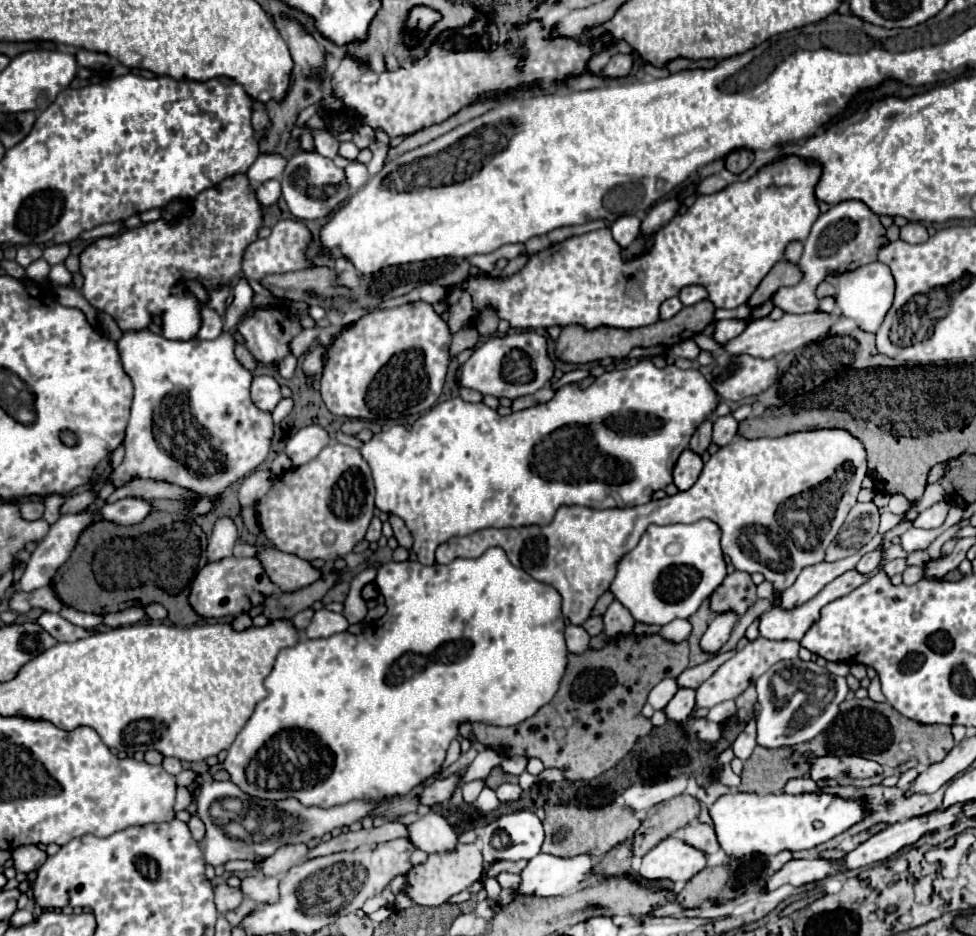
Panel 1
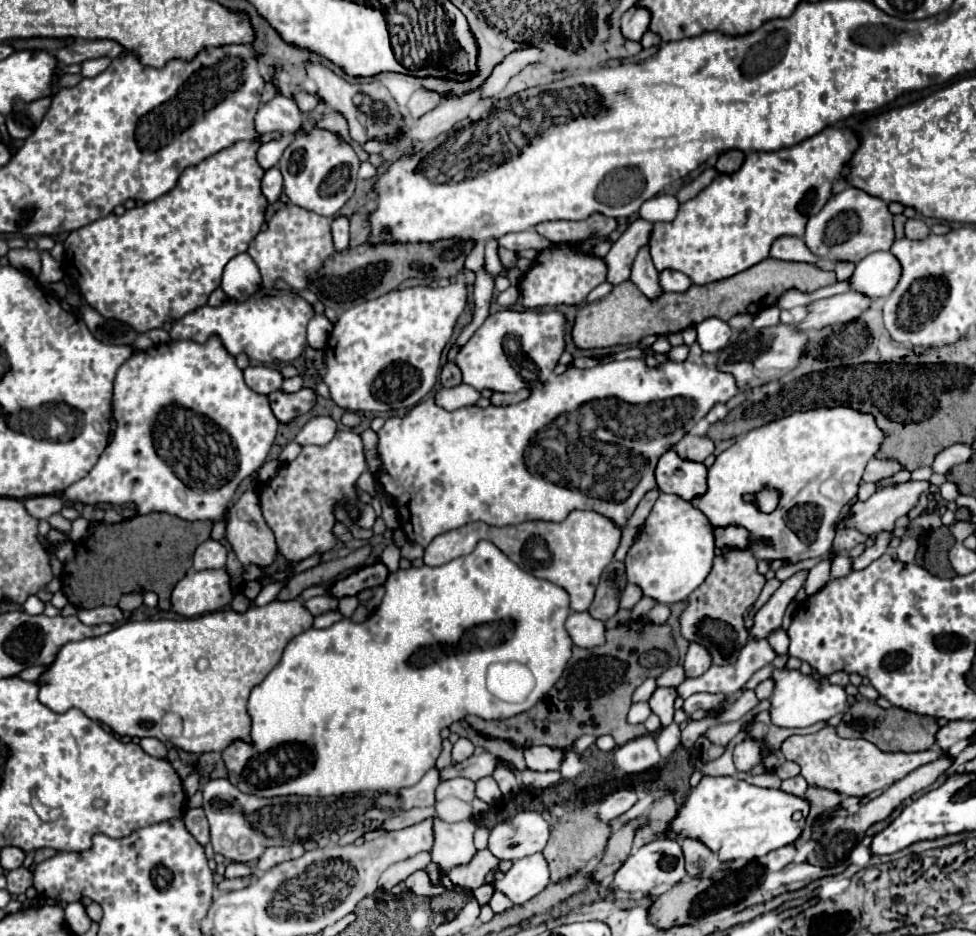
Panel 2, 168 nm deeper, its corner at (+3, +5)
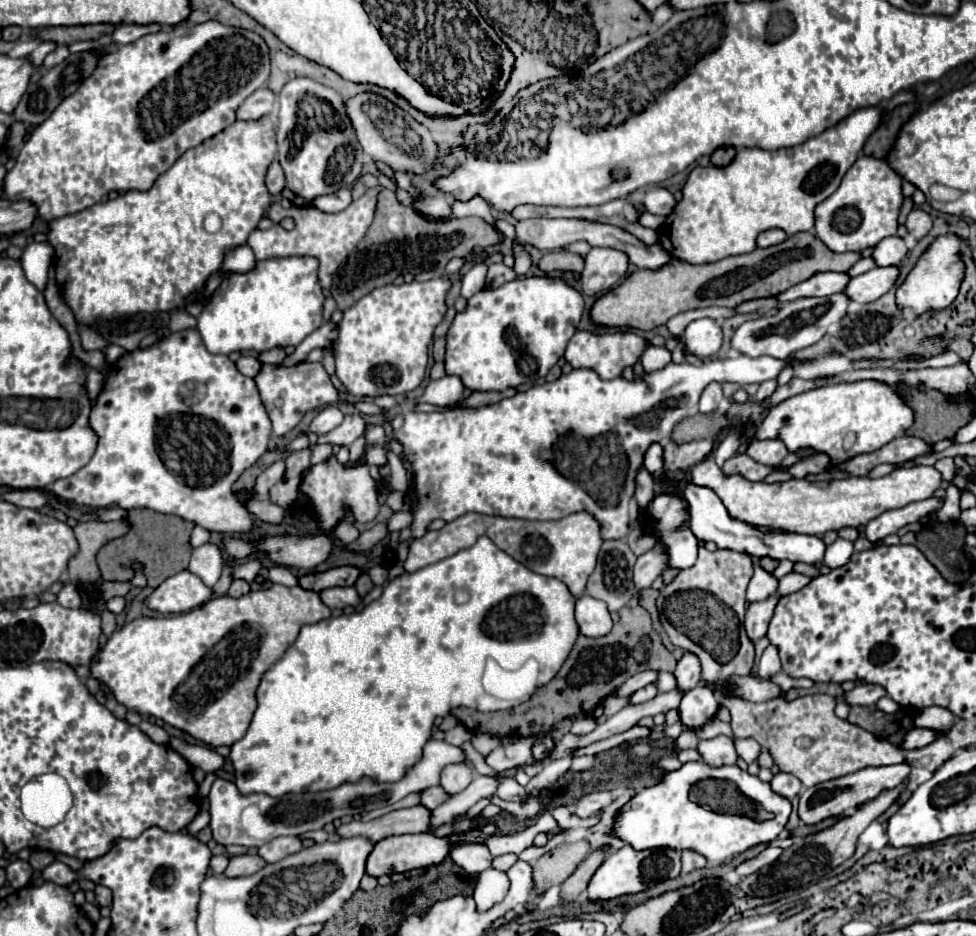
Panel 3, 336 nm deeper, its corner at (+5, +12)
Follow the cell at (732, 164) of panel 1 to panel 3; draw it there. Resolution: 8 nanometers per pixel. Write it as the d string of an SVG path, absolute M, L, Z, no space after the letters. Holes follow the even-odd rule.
M719 148L719 150L713 152L711 162L713 162L715 166L727 166L733 158L735 158L735 150L733 150L733 148Z

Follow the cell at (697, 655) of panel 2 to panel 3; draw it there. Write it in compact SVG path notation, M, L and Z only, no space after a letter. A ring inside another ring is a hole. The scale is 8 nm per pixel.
M683 654L683 658L677 664L677 670L673 672L677 680L677 690L679 692L689 692L701 682L701 664L697 656L693 654Z

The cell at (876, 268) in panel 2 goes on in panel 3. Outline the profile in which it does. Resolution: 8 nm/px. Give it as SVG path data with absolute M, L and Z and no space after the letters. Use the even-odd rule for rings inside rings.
M889 236L875 246L873 258L875 258L877 266L891 266L891 264L901 264L901 260L907 256L907 252L909 250L907 250L907 244L903 238Z

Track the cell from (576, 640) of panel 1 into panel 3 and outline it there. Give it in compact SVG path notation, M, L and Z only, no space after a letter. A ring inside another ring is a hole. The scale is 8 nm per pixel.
M583 594L575 606L575 618L579 622L583 636L605 636L613 628L613 620L601 600L593 600L589 594Z

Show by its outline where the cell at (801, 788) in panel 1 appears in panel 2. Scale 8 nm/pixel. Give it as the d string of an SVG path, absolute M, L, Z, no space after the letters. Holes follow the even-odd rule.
M801 775L791 777L791 779L785 779L785 781L783 781L783 785L781 785L781 789L783 789L785 793L799 795L799 797L803 797L803 795L805 795L807 787L809 787L809 785L807 785L807 781L805 781Z

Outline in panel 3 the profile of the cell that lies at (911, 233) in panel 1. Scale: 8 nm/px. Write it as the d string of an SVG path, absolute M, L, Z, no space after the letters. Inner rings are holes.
M915 208L915 210L911 210L911 212L909 212L905 226L907 226L909 234L911 234L915 240L921 240L921 238L931 230L933 220L931 220L931 216L929 216L927 212L923 212L923 210Z

